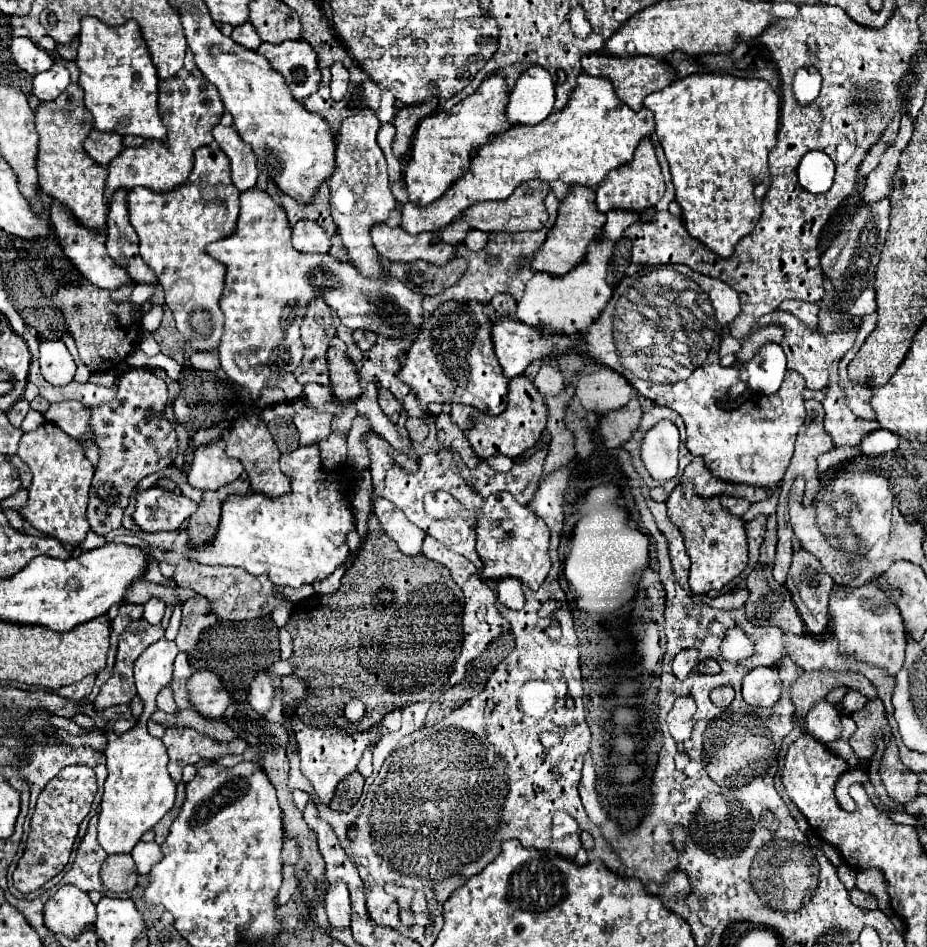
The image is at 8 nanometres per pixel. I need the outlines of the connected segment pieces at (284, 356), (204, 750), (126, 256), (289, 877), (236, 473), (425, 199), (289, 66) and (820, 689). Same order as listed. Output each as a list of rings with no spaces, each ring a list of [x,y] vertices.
[[[258,187],[248,189],[248,191],[244,191],[244,193],[240,195],[240,217],[238,217],[238,225],[236,225],[234,233],[228,235],[228,237],[224,237],[224,239],[220,239],[220,241],[214,241],[214,243],[206,245],[204,251],[210,253],[210,257],[214,257],[216,261],[220,261],[222,265],[226,265],[226,281],[224,281],[224,291],[222,291],[222,297],[220,297],[220,309],[222,309],[222,313],[224,313],[224,335],[222,335],[220,345],[218,345],[220,365],[222,365],[224,373],[226,373],[234,383],[238,383],[238,385],[242,385],[242,387],[246,387],[246,389],[250,391],[250,397],[252,397],[252,399],[258,397],[258,393],[262,391],[264,385],[266,385],[266,387],[272,387],[280,377],[284,377],[286,373],[294,371],[294,367],[298,367],[298,363],[300,363],[300,359],[302,359],[300,323],[302,323],[302,317],[304,317],[304,313],[306,313],[308,301],[314,299],[314,297],[320,297],[320,295],[322,295],[324,299],[328,299],[330,305],[332,305],[332,309],[338,309],[340,321],[342,321],[346,327],[350,327],[350,329],[368,329],[368,331],[378,333],[378,335],[386,335],[386,337],[392,337],[392,339],[400,339],[400,337],[404,337],[404,335],[418,333],[418,329],[422,327],[422,313],[424,313],[424,309],[422,309],[422,297],[420,297],[418,293],[412,293],[412,291],[410,291],[406,285],[402,285],[400,281],[396,283],[394,277],[388,275],[386,281],[370,281],[368,277],[362,277],[362,275],[354,269],[354,265],[350,265],[350,263],[340,263],[338,259],[334,259],[334,257],[330,257],[330,255],[298,253],[298,251],[292,247],[292,243],[290,243],[290,227],[288,227],[288,217],[286,217],[286,213],[284,213],[284,209],[282,209],[268,193],[260,191]]]
[[[168,727],[162,743],[168,751],[168,771],[176,783],[182,781],[182,769],[186,765],[196,765],[200,759],[214,759],[220,755],[242,755],[248,743],[244,739],[234,739],[230,743],[218,743],[208,735],[202,735],[194,729],[176,729]]]
[[[118,189],[118,193],[114,193],[110,199],[106,249],[110,257],[122,265],[136,283],[156,283],[154,271],[138,255],[138,237],[128,221],[126,193],[126,189]]]
[[[284,865],[284,883],[280,887],[280,893],[278,893],[278,905],[284,905],[292,899],[296,887],[298,887],[298,879],[294,875],[294,865]]]
[[[216,443],[196,447],[192,467],[188,471],[188,483],[200,491],[216,491],[242,477],[242,463],[226,457],[224,449]]]
[[[496,73],[488,77],[474,95],[466,97],[450,111],[434,113],[420,123],[412,143],[412,159],[406,165],[404,173],[404,181],[412,203],[430,205],[438,197],[442,197],[442,193],[446,193],[452,181],[456,181],[466,171],[472,153],[480,149],[480,145],[486,143],[492,135],[512,127],[512,123],[506,117],[508,95],[510,89],[506,85],[504,75]]]
[[[284,41],[280,45],[262,43],[258,47],[258,53],[264,55],[274,65],[274,69],[284,75],[296,101],[304,103],[304,99],[318,91],[320,69],[316,53],[306,41]]]
[[[802,671],[796,687],[790,687],[790,701],[794,703],[794,723],[800,725],[800,729],[804,731],[804,721],[808,711],[822,701],[822,697],[826,697],[834,687],[852,687],[856,691],[860,691],[862,695],[866,695],[868,699],[876,699],[876,687],[860,673],[836,673],[836,671]]]

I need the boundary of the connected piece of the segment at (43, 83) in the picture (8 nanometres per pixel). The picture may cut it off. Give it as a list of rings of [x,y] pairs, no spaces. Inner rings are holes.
[[[52,65],[52,69],[38,73],[32,83],[32,95],[40,101],[54,101],[70,85],[70,73],[64,65]]]

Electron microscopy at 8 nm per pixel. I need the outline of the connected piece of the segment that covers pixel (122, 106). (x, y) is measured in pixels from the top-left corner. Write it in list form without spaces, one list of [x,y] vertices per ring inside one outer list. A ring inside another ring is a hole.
[[[84,17],[78,39],[80,39],[76,55],[76,65],[80,69],[78,85],[84,89],[84,105],[94,117],[94,127],[98,127],[100,131],[116,131],[122,135],[140,135],[144,139],[160,139],[160,141],[166,139],[166,127],[162,125],[162,119],[158,115],[158,91],[156,91],[158,75],[138,23],[126,21],[122,25],[110,27],[100,19]]]

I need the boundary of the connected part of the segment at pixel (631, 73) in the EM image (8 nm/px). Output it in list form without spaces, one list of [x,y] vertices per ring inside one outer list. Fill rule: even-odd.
[[[592,53],[592,55],[584,55],[580,65],[582,65],[582,71],[592,77],[606,77],[614,85],[618,99],[626,103],[632,111],[640,111],[646,95],[668,87],[676,79],[676,73],[668,63],[664,63],[662,59],[644,57],[644,55],[614,57],[614,55],[604,55],[604,53]]]

